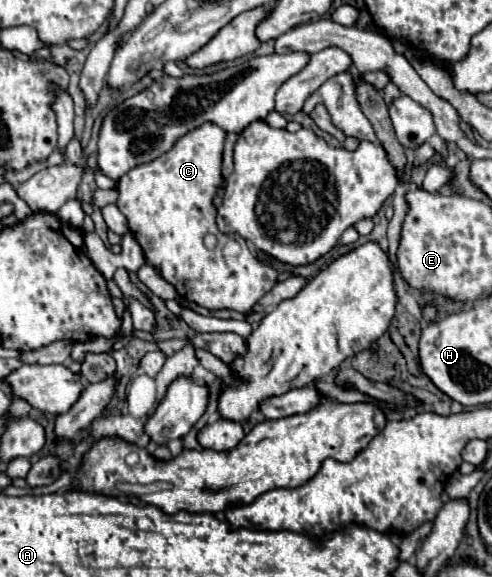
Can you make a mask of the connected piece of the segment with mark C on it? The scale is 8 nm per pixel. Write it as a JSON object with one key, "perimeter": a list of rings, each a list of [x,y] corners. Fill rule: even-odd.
{"perimeter":[[[203,123],[201,127],[189,131],[185,137],[181,137],[171,151],[161,155],[159,159],[133,167],[127,175],[123,175],[117,183],[119,189],[119,211],[127,217],[129,229],[139,241],[145,263],[155,267],[161,277],[171,283],[179,297],[197,303],[205,309],[233,309],[239,313],[247,313],[253,309],[253,305],[277,283],[277,269],[261,261],[249,247],[243,247],[243,255],[239,257],[225,257],[221,253],[221,247],[225,245],[225,235],[219,233],[215,225],[217,207],[213,205],[213,197],[223,187],[225,179],[221,177],[221,153],[223,153],[223,141],[225,131],[213,123]],[[207,233],[217,235],[219,245],[215,249],[207,249],[203,243],[203,237]]]}

